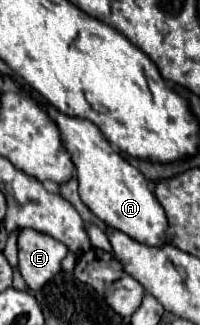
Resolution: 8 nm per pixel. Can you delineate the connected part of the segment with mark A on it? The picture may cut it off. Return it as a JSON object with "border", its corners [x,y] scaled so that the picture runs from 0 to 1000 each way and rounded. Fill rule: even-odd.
{"border":[[[255,323],[225,329],[225,342],[245,366],[295,391],[305,440],[355,477],[385,526],[405,618],[505,680],[565,692],[565,705],[645,717],[645,729],[665,729],[675,742],[745,742],[745,754],[765,754],[765,742],[845,742],[845,729],[825,729],[825,649],[765,606],[765,582],[745,557],[705,538],[705,526],[665,514],[635,489],[615,489],[455,372],[315,354]]]}

